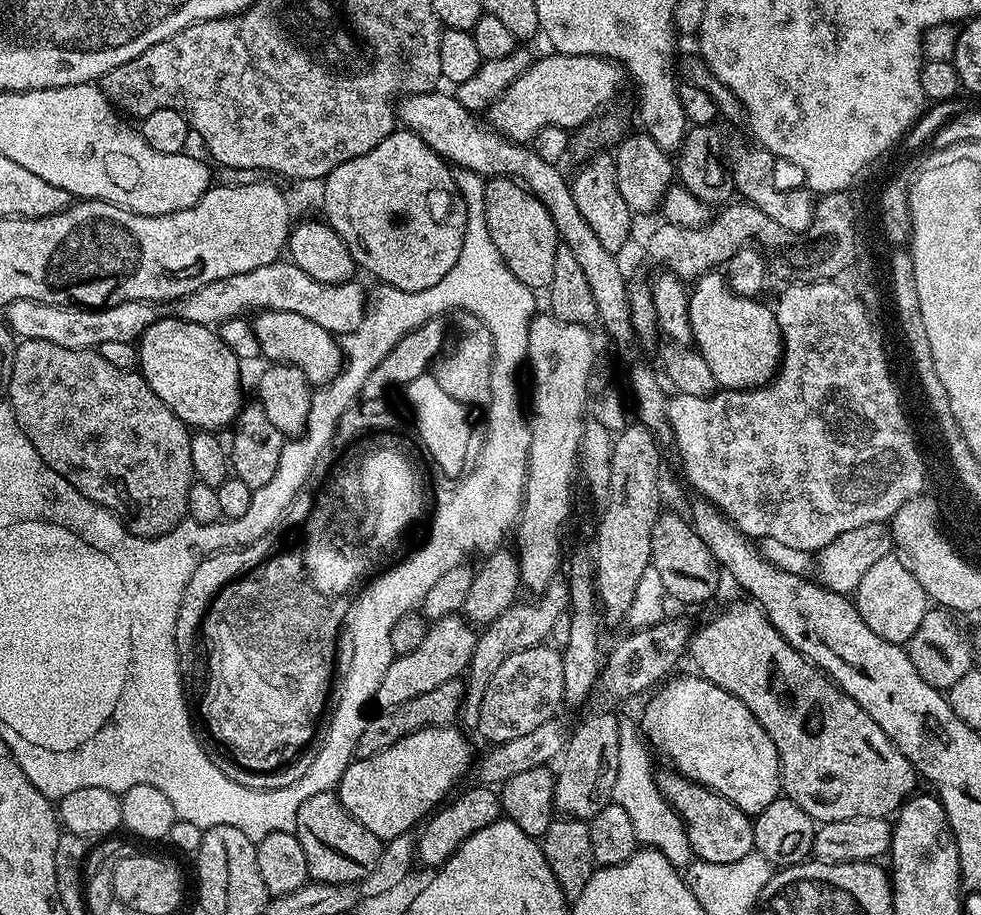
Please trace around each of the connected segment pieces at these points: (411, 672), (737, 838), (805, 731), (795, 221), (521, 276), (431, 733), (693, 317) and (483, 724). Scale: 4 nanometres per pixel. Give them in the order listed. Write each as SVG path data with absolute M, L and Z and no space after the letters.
M459 615L443 616L429 627L432 629L417 642L416 648L410 649L405 656L393 658L386 674L382 674L382 686L378 686L375 703L380 704L381 709L391 710L402 702L410 702L410 698L418 698L418 694L438 690L442 682L457 679L472 661L478 635L475 627L464 628L463 623Z
M657 771L654 776L656 785L680 816L689 836L693 857L706 862L730 863L750 855L756 846L752 829L753 817L705 784L697 784L695 780L680 775L679 771L671 771Z
M747 603L722 609L713 620L691 633L690 654L692 650L695 671L714 686L734 694L758 718L778 750L783 795L802 806L813 820L829 824L846 822L846 818L891 817L917 791L915 766L854 698L841 692L816 665L808 663L780 637L759 604Z
M755 142L749 144L732 144L726 148L726 167L732 177L735 191L740 192L747 203L752 204L762 214L766 214L778 226L787 232L805 232L810 226L812 215L816 209L816 200L807 187L779 188L776 185L776 167L778 161L769 148L761 148Z
M498 176L484 185L484 213L486 226L490 226L490 238L494 238L498 254L502 254L506 266L510 266L510 274L527 288L547 289L554 278L556 250L562 244L550 210L520 181L511 176Z
M456 726L419 728L418 731L411 732L410 735L403 736L398 742L394 742L394 746L386 746L386 750L382 750L377 756L353 760L352 765L342 774L338 785L340 804L359 824L366 826L370 834L374 834L382 842L387 842L412 832L421 821L436 812L449 799L448 791L467 772L469 775L473 764L472 748Z
M720 270L707 272L694 281L688 298L692 339L721 389L759 388L768 383L780 367L784 339L780 337L775 311L758 301L733 293L727 275Z
M547 643L535 644L533 648L523 648L510 654L510 658L506 658L506 662L498 666L494 678L490 678L486 686L486 694L482 694L478 729L480 728L481 734L489 740L487 742L489 745L495 746L502 742L510 742L510 738L522 738L522 734L530 734L530 730L542 726L542 722L553 719L557 715L555 712L559 710L560 704L564 703L560 652Z

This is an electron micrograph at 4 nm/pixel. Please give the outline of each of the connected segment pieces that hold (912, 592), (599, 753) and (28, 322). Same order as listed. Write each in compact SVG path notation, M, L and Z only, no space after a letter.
M896 554L878 559L878 562L862 576L854 591L854 603L858 614L862 614L862 622L866 622L866 626L870 626L870 630L874 630L878 638L886 638L886 642L894 642L901 646L907 645L914 630L922 626L922 618L930 607L928 592L922 590L911 567Z
M596 714L569 735L564 760L556 772L555 811L571 819L589 820L611 801L618 768L619 719Z
M16 300L7 305L6 323L20 340L41 340L54 342L54 346L67 348L99 349L102 342L136 342L140 335L158 319L157 305L147 300L123 300L121 304L109 304L102 308L78 308L58 304L43 304L37 300Z

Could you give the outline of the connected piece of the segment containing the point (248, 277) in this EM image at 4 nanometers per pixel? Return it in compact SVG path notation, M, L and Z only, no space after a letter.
M277 262L258 266L258 270L250 270L250 274L234 274L230 278L210 282L198 290L194 290L189 296L182 296L175 301L174 308L176 309L174 309L174 312L179 319L189 320L191 324L219 326L224 321L232 319L233 316L241 314L255 314L261 310L286 310L290 314L302 314L302 318L310 318L310 322L318 322L318 326L322 326L322 330L343 338L347 332L358 330L358 326L364 321L366 311L364 288L356 283L323 284L314 278L310 278L310 274L303 272L294 263Z

